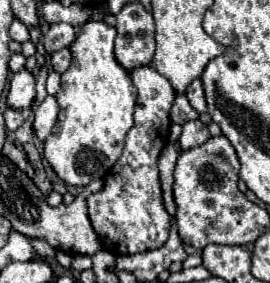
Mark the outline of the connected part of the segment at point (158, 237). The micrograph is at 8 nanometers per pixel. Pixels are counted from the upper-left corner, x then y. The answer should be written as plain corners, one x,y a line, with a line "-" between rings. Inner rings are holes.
137,66
129,72
129,76
137,88
135,126
127,132
123,154
103,178
101,190
87,198
93,230
101,238
103,246
113,250
117,256
157,250
169,236
169,214
161,198
157,160
169,142
169,112
175,100
175,90
171,82
151,66

